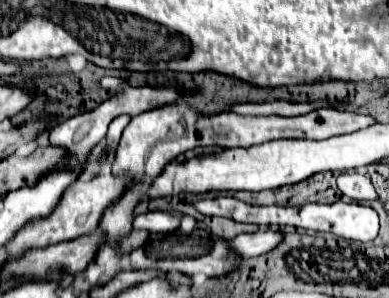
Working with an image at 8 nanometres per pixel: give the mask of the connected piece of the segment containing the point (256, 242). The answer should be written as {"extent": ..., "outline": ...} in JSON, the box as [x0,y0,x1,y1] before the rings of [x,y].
{"extent":[230,230,280,260],"outline":[[[266,230],[266,232],[256,232],[256,234],[240,234],[236,236],[234,240],[230,240],[230,250],[246,260],[246,258],[254,258],[254,256],[260,256],[264,252],[270,252],[280,240],[280,232],[272,232],[272,230]]]}

